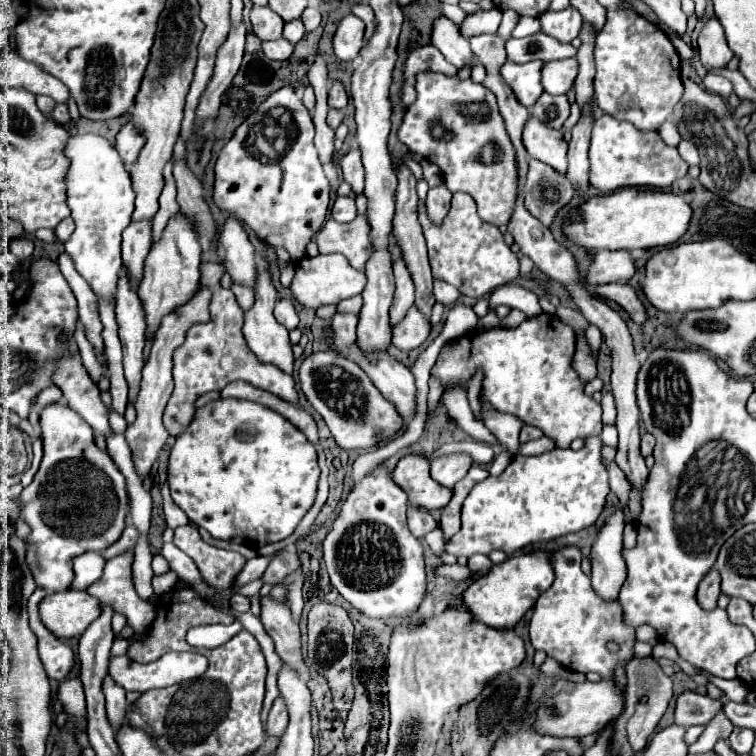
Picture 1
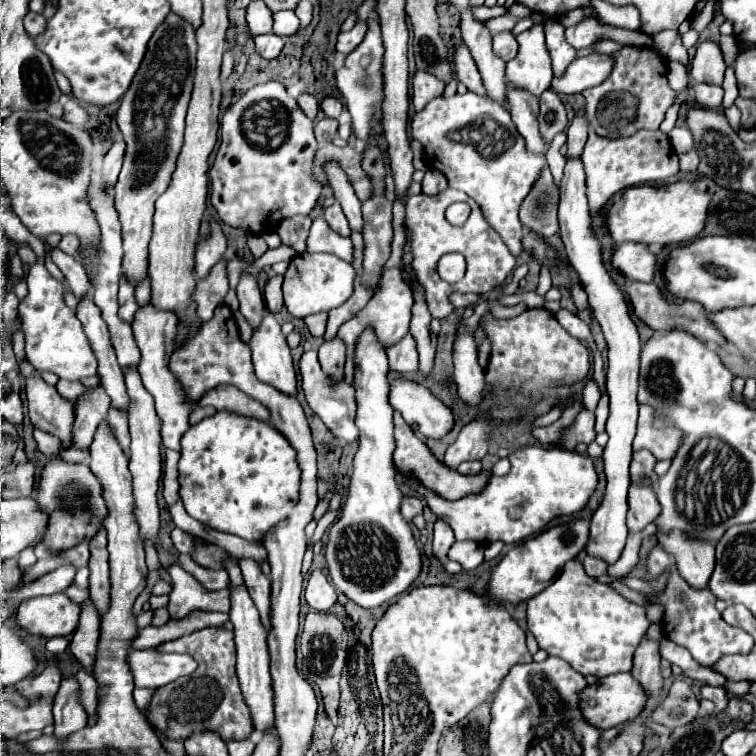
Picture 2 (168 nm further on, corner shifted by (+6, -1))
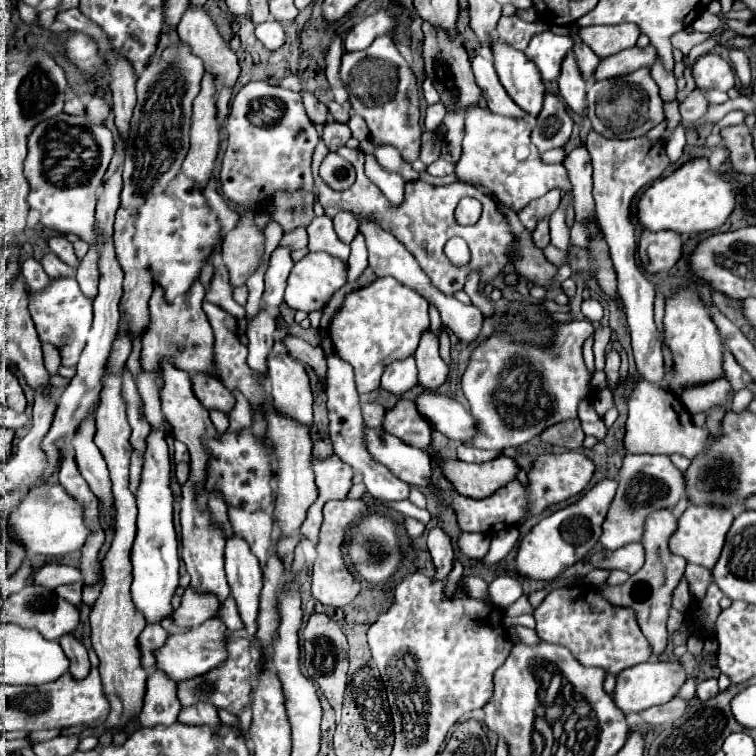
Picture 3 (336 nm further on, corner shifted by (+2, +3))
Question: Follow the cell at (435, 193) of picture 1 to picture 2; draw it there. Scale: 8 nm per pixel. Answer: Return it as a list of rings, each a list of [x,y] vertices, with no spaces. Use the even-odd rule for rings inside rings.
[[[427,170],[425,172],[425,178],[423,178],[423,194],[427,194],[427,196],[437,196],[437,192],[443,192],[445,190],[445,186],[447,186],[447,180],[445,180],[445,176],[441,174],[441,172],[437,172],[437,170]]]

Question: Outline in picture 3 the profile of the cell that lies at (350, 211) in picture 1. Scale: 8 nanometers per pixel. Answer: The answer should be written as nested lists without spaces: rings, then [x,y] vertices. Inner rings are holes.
[[[339,212],[339,214],[333,218],[333,224],[335,224],[337,236],[339,236],[345,244],[351,244],[351,240],[353,240],[355,234],[359,232],[359,224],[357,224],[357,220],[353,218],[353,214],[349,214],[349,212]]]

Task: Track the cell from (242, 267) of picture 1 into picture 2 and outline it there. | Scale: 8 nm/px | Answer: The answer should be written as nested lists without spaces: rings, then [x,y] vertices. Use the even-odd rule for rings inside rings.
[[[249,272],[241,274],[241,282],[237,284],[237,298],[239,298],[239,310],[249,320],[249,324],[255,328],[261,322],[261,316],[265,312],[263,296],[257,284],[257,278]]]

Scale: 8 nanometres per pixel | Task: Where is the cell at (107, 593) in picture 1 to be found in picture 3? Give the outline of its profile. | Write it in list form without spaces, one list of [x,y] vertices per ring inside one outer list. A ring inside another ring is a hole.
[[[75,582],[75,584],[57,586],[55,592],[57,592],[57,596],[61,596],[61,598],[65,598],[65,600],[69,600],[71,604],[77,606],[77,604],[81,604],[81,588],[83,588],[83,584]]]

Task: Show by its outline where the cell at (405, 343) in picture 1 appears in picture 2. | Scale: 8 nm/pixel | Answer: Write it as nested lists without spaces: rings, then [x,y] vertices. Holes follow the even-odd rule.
[[[407,334],[403,340],[393,344],[393,348],[387,348],[387,356],[389,356],[389,366],[395,372],[417,370],[417,364],[419,364],[417,348],[415,348],[415,340],[411,334]]]

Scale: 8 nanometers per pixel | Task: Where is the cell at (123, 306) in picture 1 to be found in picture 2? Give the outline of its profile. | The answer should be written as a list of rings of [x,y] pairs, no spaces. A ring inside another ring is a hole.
[[[123,368],[125,370],[125,386],[129,394],[129,432],[131,432],[131,460],[129,470],[133,474],[133,496],[135,496],[135,514],[141,528],[141,538],[151,542],[157,540],[159,532],[159,506],[157,506],[157,488],[161,478],[161,450],[159,450],[159,418],[155,414],[153,398],[143,388],[137,368]]]

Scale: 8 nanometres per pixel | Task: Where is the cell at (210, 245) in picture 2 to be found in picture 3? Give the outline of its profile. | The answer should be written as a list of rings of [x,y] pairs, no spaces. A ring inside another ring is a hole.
[[[221,264],[215,268],[215,276],[213,276],[211,288],[207,290],[205,300],[217,304],[219,308],[223,308],[225,312],[229,312],[229,314],[235,316],[235,318],[245,318],[245,308],[239,306],[239,304],[233,300],[233,286],[229,284],[229,272],[227,272],[227,268],[221,266]]]

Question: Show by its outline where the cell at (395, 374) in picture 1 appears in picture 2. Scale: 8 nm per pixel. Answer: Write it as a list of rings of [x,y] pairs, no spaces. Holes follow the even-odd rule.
[[[389,380],[389,404],[401,412],[405,422],[427,438],[443,438],[453,428],[451,410],[425,386],[405,380]]]

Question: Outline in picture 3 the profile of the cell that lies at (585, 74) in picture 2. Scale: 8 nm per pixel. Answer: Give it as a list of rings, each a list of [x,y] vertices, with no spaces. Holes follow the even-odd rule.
[[[651,44],[647,48],[629,48],[601,60],[595,70],[595,78],[607,80],[615,76],[625,76],[629,72],[635,72],[637,68],[651,68],[655,60],[657,60],[657,48]]]

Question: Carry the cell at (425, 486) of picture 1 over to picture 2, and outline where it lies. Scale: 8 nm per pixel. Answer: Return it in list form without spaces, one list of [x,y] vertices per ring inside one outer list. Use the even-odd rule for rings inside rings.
[[[395,412],[395,452],[393,452],[393,460],[395,460],[395,468],[399,470],[399,474],[403,476],[415,476],[415,480],[421,480],[421,484],[425,484],[425,488],[429,488],[431,492],[437,492],[441,498],[445,500],[459,500],[471,492],[479,492],[483,488],[483,484],[487,482],[487,474],[479,474],[479,476],[463,476],[457,470],[449,470],[447,466],[443,466],[431,452],[429,448],[417,438],[413,436],[411,426],[401,418],[399,412]]]

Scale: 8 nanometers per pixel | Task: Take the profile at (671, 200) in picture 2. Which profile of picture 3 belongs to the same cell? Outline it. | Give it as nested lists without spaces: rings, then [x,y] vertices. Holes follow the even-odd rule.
[[[691,158],[673,174],[655,180],[639,200],[639,220],[651,230],[675,230],[679,234],[715,230],[735,210],[735,186],[731,178],[711,170],[707,158]]]

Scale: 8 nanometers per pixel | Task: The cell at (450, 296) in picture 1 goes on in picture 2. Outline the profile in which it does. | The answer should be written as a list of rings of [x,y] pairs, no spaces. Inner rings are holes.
[[[453,292],[449,294],[449,302],[453,304],[453,308],[467,308],[477,300],[477,294],[461,294],[461,292]]]

